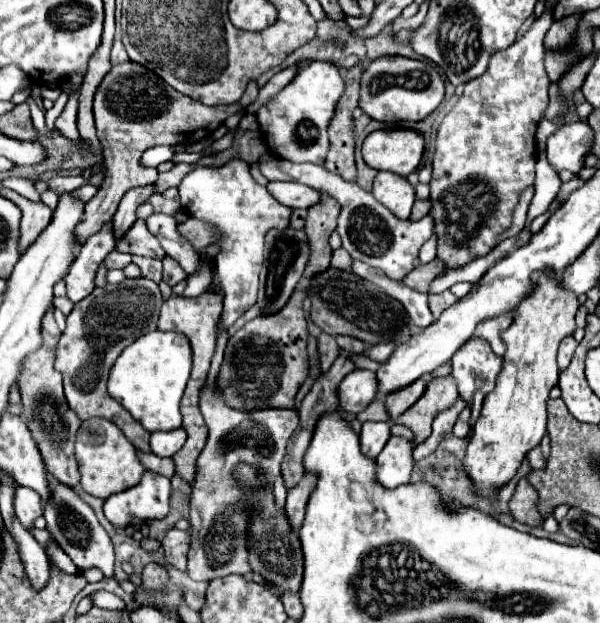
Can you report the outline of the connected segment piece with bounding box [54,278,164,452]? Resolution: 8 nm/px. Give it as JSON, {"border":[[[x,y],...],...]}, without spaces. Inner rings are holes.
{"border":[[[136,278],[132,280],[132,286],[106,284],[102,288],[94,288],[94,292],[80,300],[70,312],[68,326],[60,338],[54,364],[54,368],[64,378],[68,408],[76,412],[80,420],[98,416],[114,422],[126,434],[126,438],[142,452],[150,452],[150,432],[144,430],[120,402],[108,396],[106,380],[110,364],[114,364],[118,354],[136,338],[156,330],[162,302],[164,298],[158,284],[148,278]]]}

